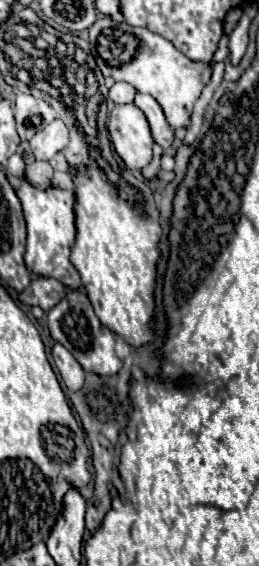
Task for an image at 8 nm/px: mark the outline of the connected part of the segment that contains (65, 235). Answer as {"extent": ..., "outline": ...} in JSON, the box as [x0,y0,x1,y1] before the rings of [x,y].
{"extent":[16,181,82,289],"outline":[[[20,181],[16,195],[22,203],[28,241],[24,263],[36,277],[52,277],[64,283],[68,289],[82,289],[82,279],[70,263],[70,253],[76,241],[76,193],[72,189],[58,189],[54,185],[46,189],[34,187],[30,181]]]}

